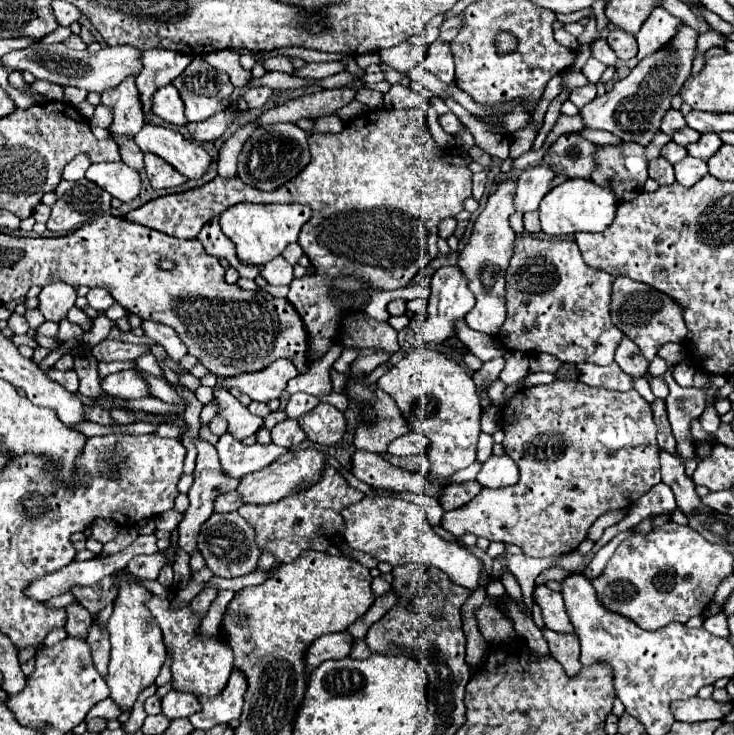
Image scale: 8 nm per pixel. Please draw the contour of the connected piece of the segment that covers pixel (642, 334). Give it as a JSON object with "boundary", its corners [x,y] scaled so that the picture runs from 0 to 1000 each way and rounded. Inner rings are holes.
{"boundary":[[[842,376],[834,392],[834,414],[831,427],[837,444],[842,444],[858,463],[866,465],[875,484],[888,493],[896,476],[910,465],[932,465],[935,460],[935,441],[929,435],[929,416],[918,414],[913,403],[886,392],[883,386],[866,384],[861,378]]]}

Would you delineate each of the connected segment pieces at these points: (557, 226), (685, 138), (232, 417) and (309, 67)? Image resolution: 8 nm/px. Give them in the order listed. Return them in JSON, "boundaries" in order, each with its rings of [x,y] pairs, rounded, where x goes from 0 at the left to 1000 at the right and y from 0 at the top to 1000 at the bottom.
{"boundaries":[[[[782,242],[755,253],[741,269],[733,283],[736,288],[736,307],[738,316],[749,324],[774,324],[785,316],[820,316],[837,299],[839,288],[839,269],[828,253],[812,253],[804,245]]],[[[932,171],[929,177],[924,177],[918,185],[916,185],[916,190],[921,193],[921,196],[926,196],[926,199],[937,199],[937,196],[943,196],[946,190],[951,190],[951,180],[946,180],[943,174],[937,174],[937,171]]],[[[294,528],[292,531],[292,544],[297,550],[294,566],[300,566],[311,574],[311,588],[327,601],[332,596],[343,593],[346,588],[351,588],[351,582],[360,574],[354,566],[341,563],[338,555],[330,552],[308,528]]],[[[436,84],[436,87],[417,87],[414,93],[403,95],[401,101],[403,101],[403,103],[411,103],[411,106],[436,109],[436,106],[460,101],[460,98],[466,98],[466,95],[469,95],[469,87],[463,87],[463,84]]]]}

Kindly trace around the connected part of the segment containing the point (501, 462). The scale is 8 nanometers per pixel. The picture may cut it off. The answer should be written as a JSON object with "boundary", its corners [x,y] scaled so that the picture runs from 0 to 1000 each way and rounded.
{"boundary":[[[670,620],[665,629],[657,631],[649,653],[662,664],[687,664],[700,661],[706,656],[706,634],[695,620],[676,623]]]}

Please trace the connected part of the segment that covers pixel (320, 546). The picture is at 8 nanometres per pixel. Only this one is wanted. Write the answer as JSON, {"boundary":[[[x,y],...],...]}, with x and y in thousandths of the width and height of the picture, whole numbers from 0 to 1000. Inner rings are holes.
{"boundary":[[[444,634],[444,642],[439,642],[439,653],[433,653],[428,664],[411,664],[411,669],[401,669],[362,688],[335,686],[324,694],[324,699],[346,718],[351,746],[357,751],[373,754],[381,767],[390,767],[403,762],[411,748],[444,751],[450,743],[466,740],[466,718],[471,716],[466,694],[493,678],[496,672],[480,664],[474,653],[463,645],[463,639],[458,639],[455,634]]]}

